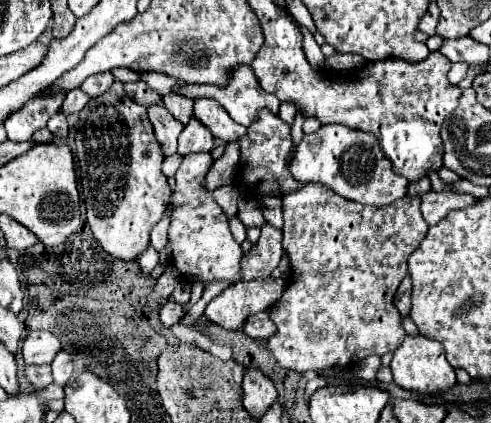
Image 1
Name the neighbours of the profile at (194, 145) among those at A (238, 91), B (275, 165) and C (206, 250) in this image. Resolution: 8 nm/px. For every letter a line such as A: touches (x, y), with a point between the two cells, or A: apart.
A: apart
B: apart
C: touches (196, 152)

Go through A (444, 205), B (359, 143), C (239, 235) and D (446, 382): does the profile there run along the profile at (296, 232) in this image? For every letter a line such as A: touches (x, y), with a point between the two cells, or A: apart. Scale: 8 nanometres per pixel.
A: touches (421, 213)
B: touches (351, 200)
C: apart
D: touches (401, 344)

